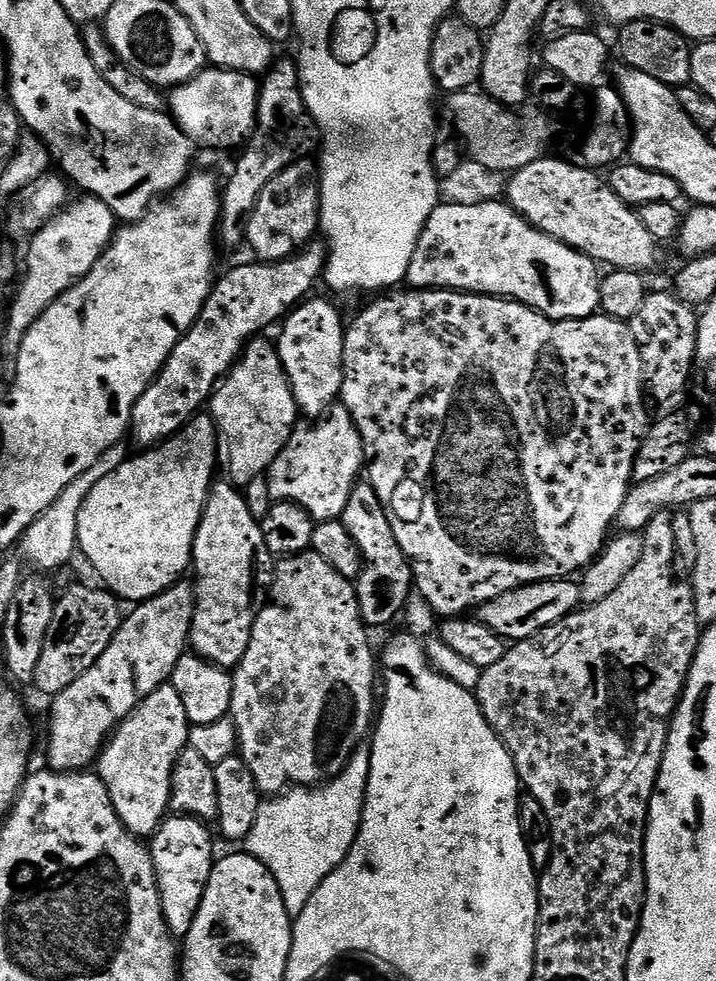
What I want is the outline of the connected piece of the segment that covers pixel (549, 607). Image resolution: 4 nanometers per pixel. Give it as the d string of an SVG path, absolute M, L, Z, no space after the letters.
M575 579L543 580L537 584L528 584L525 588L515 588L513 592L502 594L498 598L488 600L475 609L475 619L480 620L494 634L498 634L505 642L525 640L537 636L546 626L556 624L571 612L581 607L580 584Z

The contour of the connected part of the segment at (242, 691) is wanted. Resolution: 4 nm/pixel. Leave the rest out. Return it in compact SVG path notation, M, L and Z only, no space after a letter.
M311 550L297 556L283 557L275 565L272 587L268 594L268 603L252 627L250 646L246 646L246 654L242 662L237 664L231 673L232 678L232 711L230 713L236 727L238 754L250 766L250 774L254 774L254 782L261 793L279 794L289 786L319 786L333 780L348 764L356 749L369 739L370 729L374 724L374 708L372 712L372 695L378 692L378 660L372 657L372 644L368 641L369 629L360 618L356 585L353 581L342 578L326 558L322 558Z

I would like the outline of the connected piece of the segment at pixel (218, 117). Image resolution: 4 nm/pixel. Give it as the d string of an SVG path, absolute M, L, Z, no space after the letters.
M215 66L205 67L194 78L177 84L170 92L170 115L193 145L204 148L243 149L256 130L256 107L260 86L255 76L231 72Z

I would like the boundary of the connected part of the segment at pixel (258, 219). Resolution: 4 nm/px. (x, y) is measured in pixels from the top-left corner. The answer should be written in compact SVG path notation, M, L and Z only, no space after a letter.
M301 158L295 160L278 178L270 178L266 182L266 190L258 198L254 210L248 219L246 229L247 247L252 247L252 252L257 261L266 264L277 264L279 260L284 260L288 256L295 256L297 252L308 247L313 243L315 234L320 228L320 170L315 159Z

